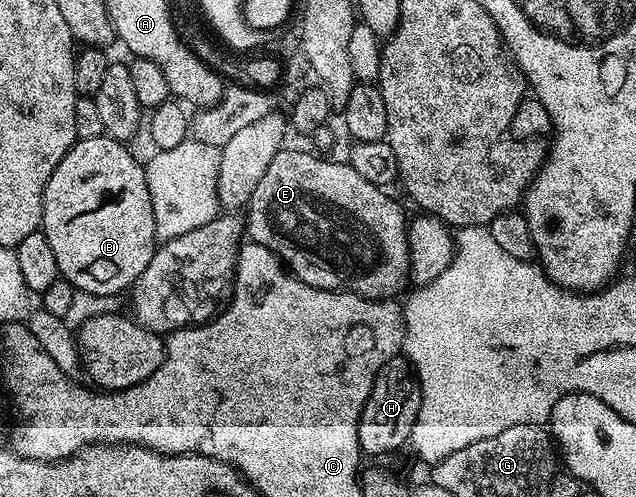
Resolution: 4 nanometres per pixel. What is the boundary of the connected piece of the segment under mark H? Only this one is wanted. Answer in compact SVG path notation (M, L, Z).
M405 355L393 356L376 374L376 382L372 386L372 394L368 394L368 402L364 402L364 410L358 423L358 444L363 453L369 456L382 456L385 452L394 452L397 448L406 448L412 426L416 426L416 418L420 414L422 401L422 383L414 372L414 365Z

